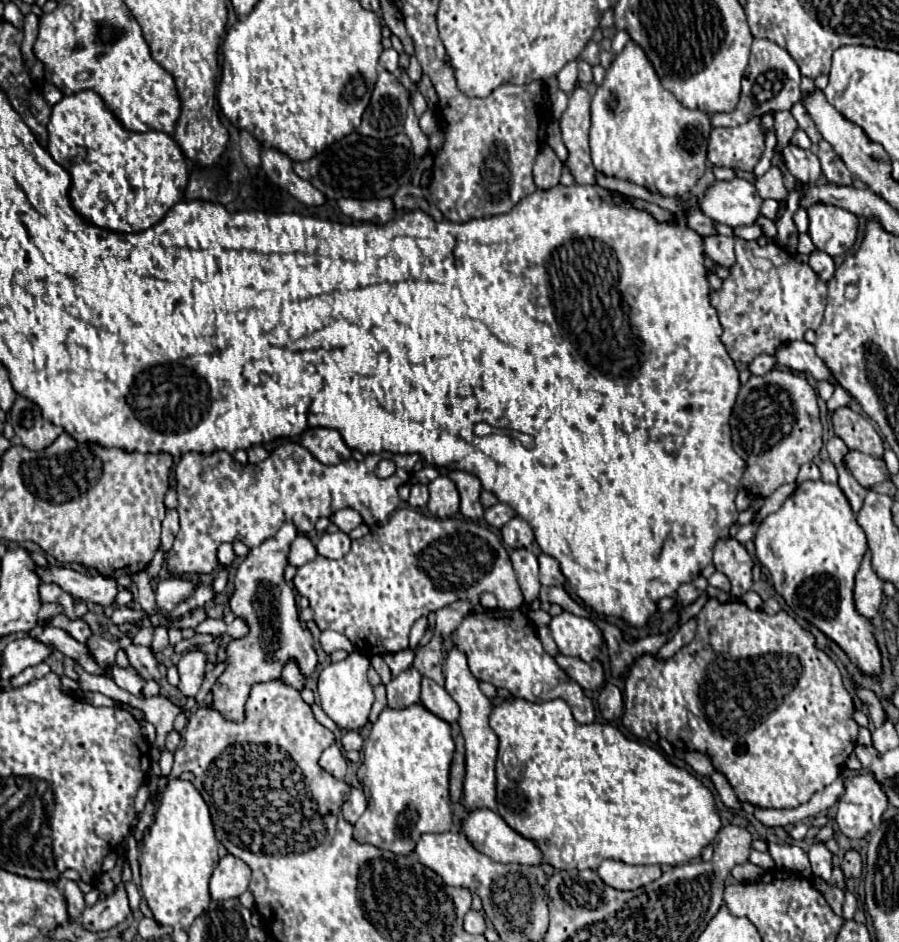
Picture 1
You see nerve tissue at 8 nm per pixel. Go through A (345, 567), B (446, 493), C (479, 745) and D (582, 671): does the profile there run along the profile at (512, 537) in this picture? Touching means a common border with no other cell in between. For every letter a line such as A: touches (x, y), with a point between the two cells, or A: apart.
A: touches (504, 544)
B: apart
C: apart
D: apart

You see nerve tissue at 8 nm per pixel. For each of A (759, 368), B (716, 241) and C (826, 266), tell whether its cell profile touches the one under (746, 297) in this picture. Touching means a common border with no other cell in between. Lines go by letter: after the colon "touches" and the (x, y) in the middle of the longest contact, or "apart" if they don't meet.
A: touches (759, 355)
B: touches (734, 254)
C: touches (816, 273)

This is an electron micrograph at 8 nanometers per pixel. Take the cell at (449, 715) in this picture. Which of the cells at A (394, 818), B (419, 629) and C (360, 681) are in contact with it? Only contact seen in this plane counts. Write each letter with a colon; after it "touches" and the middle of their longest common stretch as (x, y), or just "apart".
A: touches (434, 714)
B: apart
C: apart

